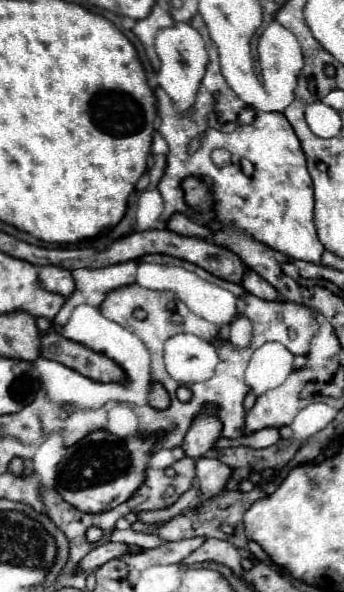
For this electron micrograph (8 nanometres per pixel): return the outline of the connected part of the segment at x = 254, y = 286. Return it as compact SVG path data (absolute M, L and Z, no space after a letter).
M252 270L246 272L242 286L244 286L250 294L254 294L254 296L258 296L258 298L262 298L262 300L270 300L270 302L282 300L280 294L278 294L278 290L276 290L270 282L266 282L262 276L258 276L256 272L252 272Z

